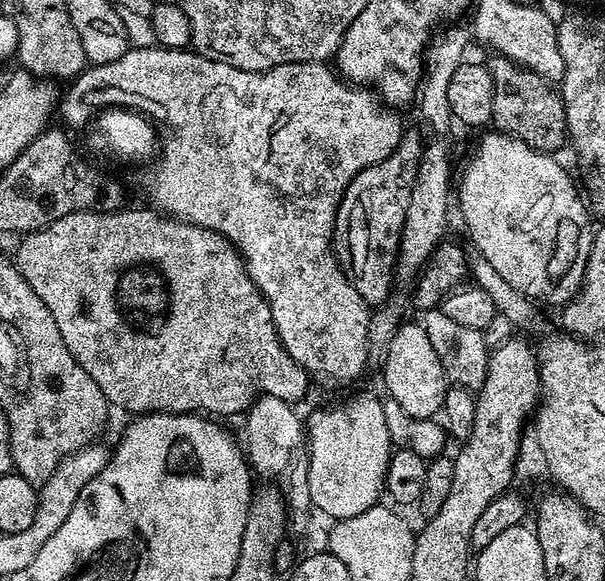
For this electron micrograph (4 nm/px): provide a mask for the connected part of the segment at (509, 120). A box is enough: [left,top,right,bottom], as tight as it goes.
[488,54,567,154]

